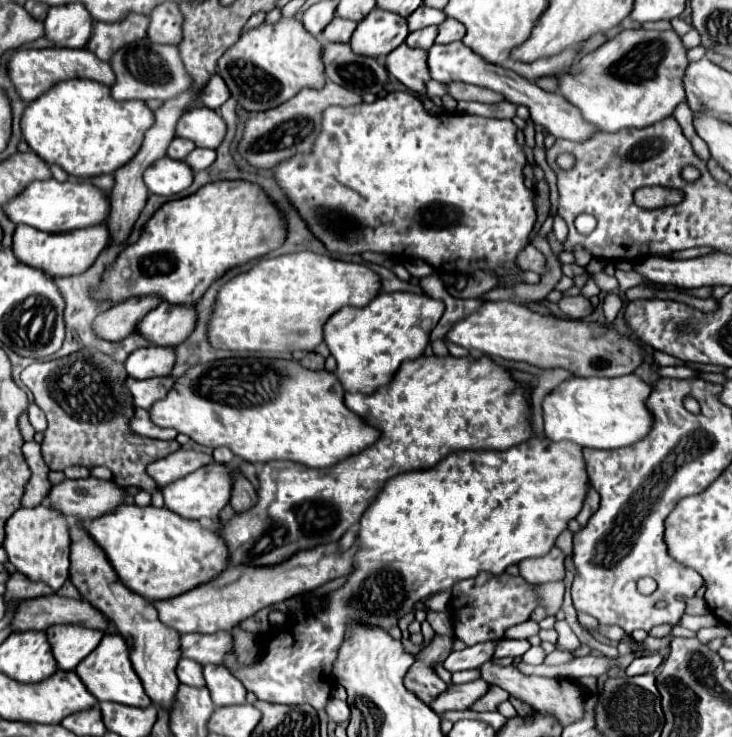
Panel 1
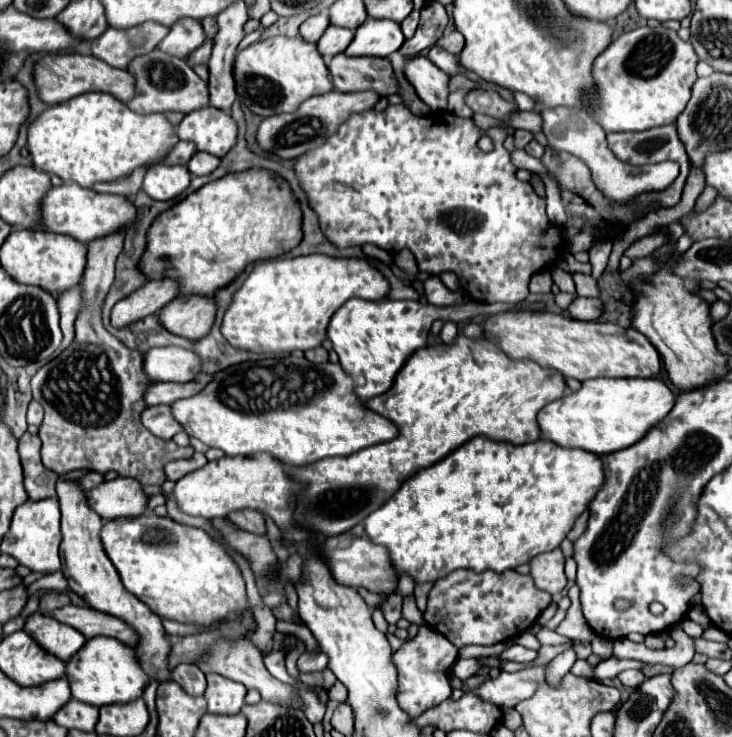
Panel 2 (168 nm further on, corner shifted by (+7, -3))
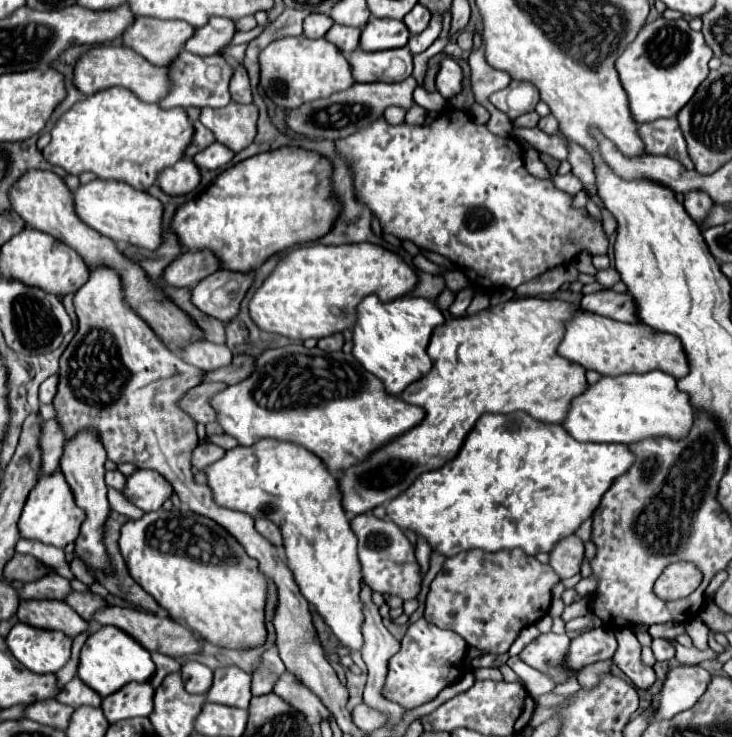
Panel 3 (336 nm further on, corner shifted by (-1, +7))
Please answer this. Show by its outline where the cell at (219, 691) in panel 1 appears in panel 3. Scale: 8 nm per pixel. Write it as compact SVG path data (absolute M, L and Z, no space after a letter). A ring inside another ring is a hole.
M236 666L218 668L214 672L214 684L206 694L208 702L236 706L236 708L248 708L250 704L250 674Z

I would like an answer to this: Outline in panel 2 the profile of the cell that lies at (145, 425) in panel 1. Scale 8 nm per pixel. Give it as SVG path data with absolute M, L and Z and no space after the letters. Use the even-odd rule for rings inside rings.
M152 406L142 412L142 424L158 438L170 440L176 432L180 432L180 426L172 422L172 414L168 406Z

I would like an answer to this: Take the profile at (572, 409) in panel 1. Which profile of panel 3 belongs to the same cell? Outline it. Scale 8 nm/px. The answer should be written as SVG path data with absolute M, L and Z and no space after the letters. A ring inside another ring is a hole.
M652 370L648 374L622 374L622 376L602 376L596 384L572 400L570 412L564 420L564 428L578 442L618 442L634 444L644 438L666 436L672 440L682 440L688 436L694 424L694 410L686 392L676 388L676 380L662 370Z

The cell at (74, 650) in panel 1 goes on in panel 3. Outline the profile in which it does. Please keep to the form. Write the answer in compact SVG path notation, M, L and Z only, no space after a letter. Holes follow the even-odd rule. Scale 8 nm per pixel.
M20 600L16 616L20 622L34 628L60 630L72 638L88 630L88 622L84 622L66 602L60 600Z

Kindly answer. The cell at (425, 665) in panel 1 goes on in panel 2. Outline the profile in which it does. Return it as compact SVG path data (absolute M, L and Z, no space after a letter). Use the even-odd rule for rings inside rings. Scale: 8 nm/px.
M420 626L418 634L404 642L404 646L394 652L394 664L398 668L398 704L410 714L420 716L422 712L430 710L432 706L450 698L450 684L448 684L448 670L452 662L458 658L458 648L444 638L440 632L432 630L430 626Z

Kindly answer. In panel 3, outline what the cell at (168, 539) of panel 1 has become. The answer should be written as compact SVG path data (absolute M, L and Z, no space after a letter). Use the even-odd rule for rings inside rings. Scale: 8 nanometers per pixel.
M158 510L148 512L140 520L130 520L124 524L120 534L120 552L128 566L130 576L174 618L176 622L186 624L202 640L212 642L220 648L248 650L258 648L266 642L264 626L264 608L268 580L258 568L258 562L252 560L242 544L228 532L200 514L188 510Z

